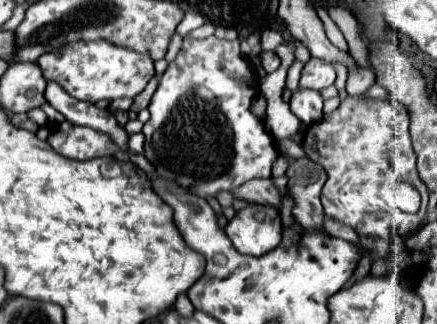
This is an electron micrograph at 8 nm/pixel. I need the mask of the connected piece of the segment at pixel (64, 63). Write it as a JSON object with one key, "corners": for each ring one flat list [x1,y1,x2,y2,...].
{"corners":[[105,40,97,42,75,42,65,44,59,50,47,52,37,60,45,80,57,82,65,92,77,100,99,102,99,100,115,100,115,98,135,98,147,82,155,76,153,60,147,54,131,52,127,48,115,48]]}

